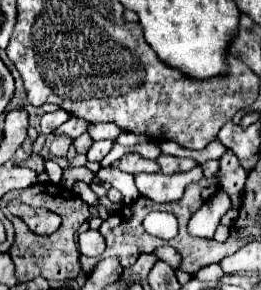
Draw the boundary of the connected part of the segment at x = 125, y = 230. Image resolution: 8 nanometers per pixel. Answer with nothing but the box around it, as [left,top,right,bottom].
[100,197,166,267]

